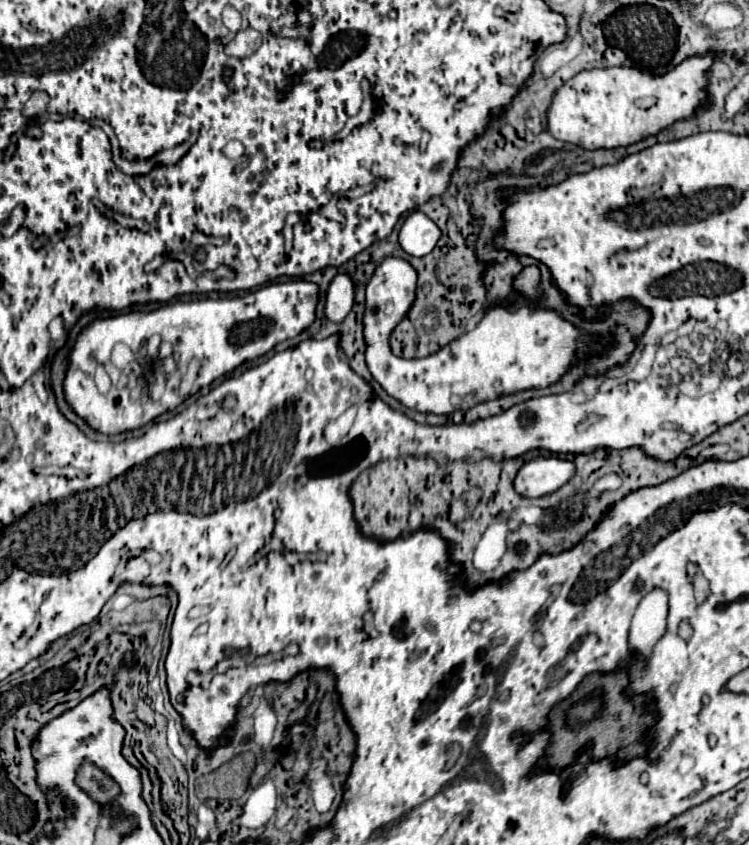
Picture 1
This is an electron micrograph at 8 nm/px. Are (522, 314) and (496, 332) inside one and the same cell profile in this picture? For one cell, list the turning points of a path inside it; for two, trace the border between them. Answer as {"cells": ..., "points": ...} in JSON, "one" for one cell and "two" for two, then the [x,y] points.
{"cells":"one","points":[[509,320]]}

